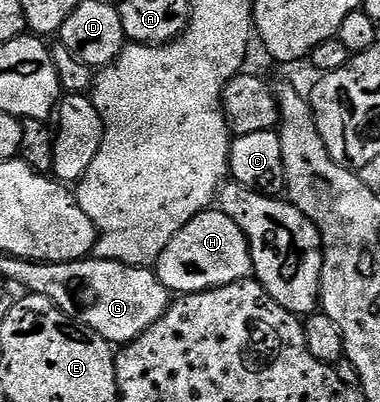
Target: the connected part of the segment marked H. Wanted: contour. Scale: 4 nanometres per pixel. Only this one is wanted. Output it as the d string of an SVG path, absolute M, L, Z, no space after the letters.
M211 207L198 213L164 247L156 262L156 272L160 283L174 295L203 293L206 289L231 285L251 276L250 245L244 231L228 215Z

